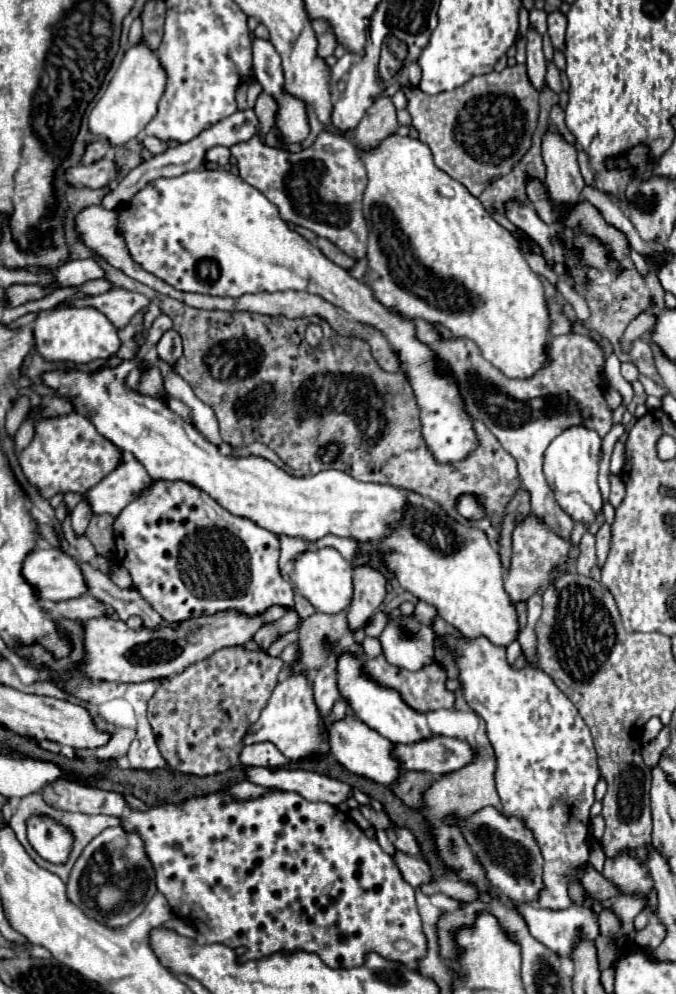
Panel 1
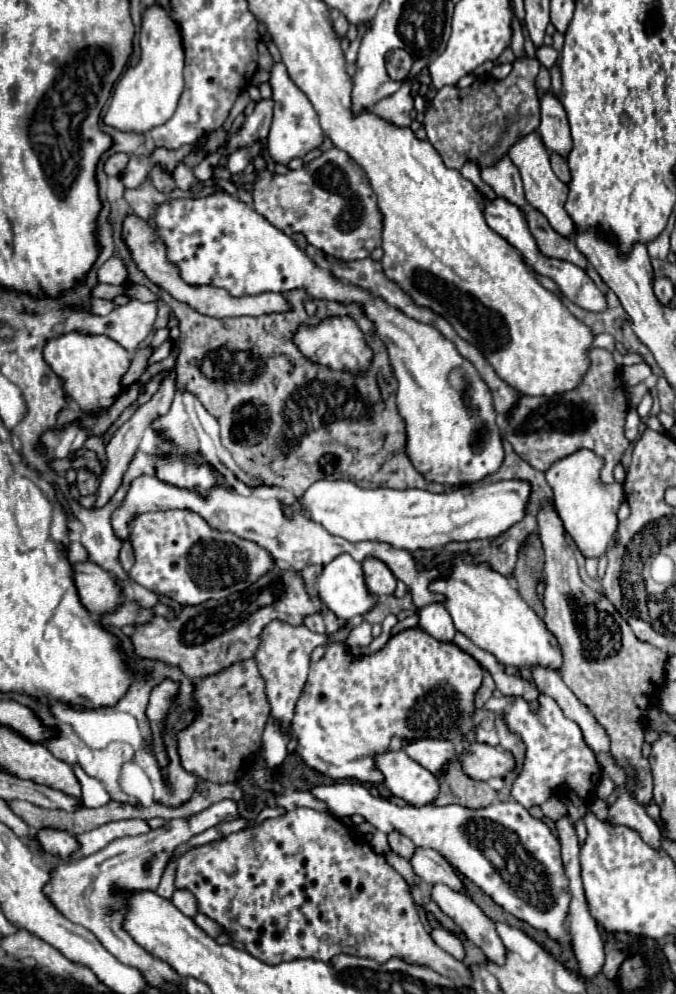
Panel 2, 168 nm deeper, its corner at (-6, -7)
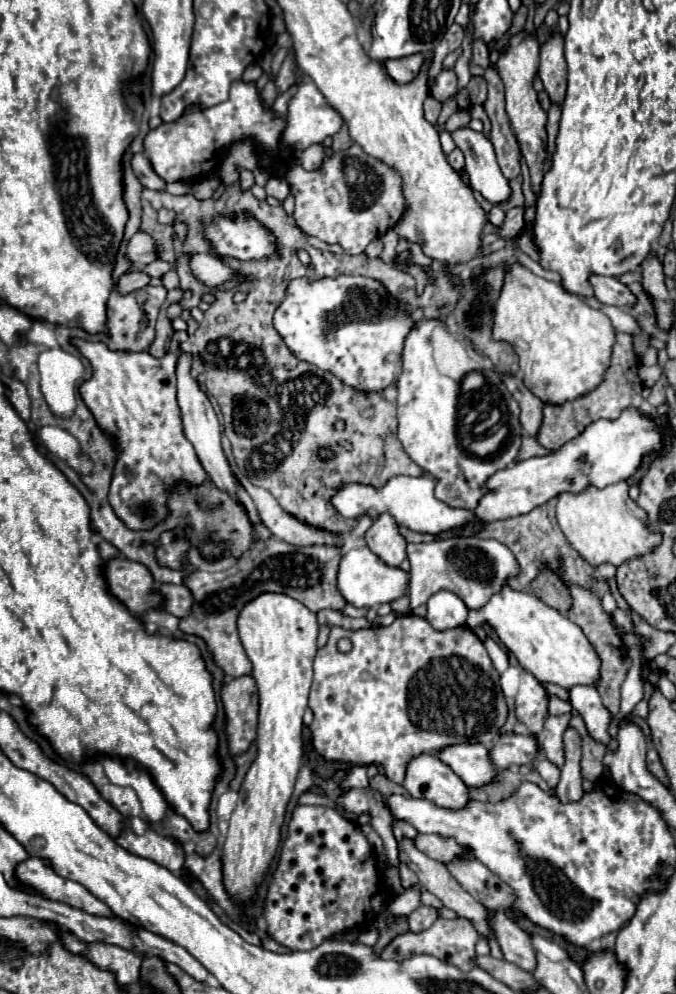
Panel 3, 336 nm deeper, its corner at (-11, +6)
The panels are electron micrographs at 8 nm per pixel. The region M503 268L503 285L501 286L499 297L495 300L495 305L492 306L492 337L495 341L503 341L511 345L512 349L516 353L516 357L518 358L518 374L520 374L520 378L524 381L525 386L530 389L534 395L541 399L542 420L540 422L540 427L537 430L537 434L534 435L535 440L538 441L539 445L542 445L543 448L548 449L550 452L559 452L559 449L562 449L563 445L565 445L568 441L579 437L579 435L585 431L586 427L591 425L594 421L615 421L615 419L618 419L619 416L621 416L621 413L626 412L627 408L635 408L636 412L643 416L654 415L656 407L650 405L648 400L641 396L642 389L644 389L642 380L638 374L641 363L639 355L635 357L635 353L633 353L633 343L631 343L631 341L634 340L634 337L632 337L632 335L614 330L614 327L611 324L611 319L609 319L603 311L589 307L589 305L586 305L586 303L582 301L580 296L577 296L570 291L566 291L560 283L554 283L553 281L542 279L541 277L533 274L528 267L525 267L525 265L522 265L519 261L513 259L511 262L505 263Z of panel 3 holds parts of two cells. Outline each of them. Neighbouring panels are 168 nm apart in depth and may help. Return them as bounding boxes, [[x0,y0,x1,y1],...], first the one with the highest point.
[[492,263,615,405],[535,330,656,452]]

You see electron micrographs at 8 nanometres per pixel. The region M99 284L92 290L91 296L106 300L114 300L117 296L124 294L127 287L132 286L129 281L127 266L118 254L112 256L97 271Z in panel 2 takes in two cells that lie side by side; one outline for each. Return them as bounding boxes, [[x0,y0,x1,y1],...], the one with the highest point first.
[[97,254,129,285],[91,281,133,300]]

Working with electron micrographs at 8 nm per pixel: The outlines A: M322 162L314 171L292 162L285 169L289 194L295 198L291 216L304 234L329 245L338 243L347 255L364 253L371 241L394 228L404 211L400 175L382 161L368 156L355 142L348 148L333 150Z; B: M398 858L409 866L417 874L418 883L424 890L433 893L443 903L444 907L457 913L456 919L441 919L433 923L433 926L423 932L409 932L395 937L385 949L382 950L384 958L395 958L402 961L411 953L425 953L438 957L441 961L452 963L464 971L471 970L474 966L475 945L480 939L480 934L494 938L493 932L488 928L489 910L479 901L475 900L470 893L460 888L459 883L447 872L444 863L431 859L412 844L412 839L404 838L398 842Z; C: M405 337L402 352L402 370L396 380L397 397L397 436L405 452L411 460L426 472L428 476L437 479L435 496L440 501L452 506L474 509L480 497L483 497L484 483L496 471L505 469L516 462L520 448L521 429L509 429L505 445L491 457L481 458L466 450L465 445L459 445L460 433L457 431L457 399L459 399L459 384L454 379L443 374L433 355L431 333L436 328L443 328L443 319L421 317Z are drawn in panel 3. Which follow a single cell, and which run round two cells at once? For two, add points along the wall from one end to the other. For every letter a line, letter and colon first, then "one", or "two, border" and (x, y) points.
A: one
B: two, border (457, 916), (466, 918), (480, 933)
C: one

